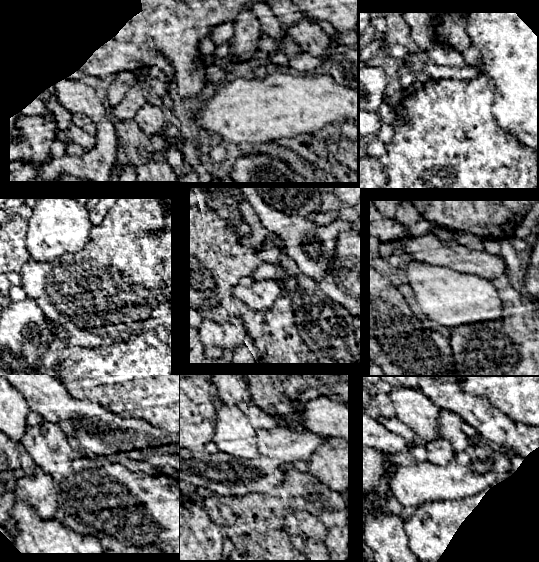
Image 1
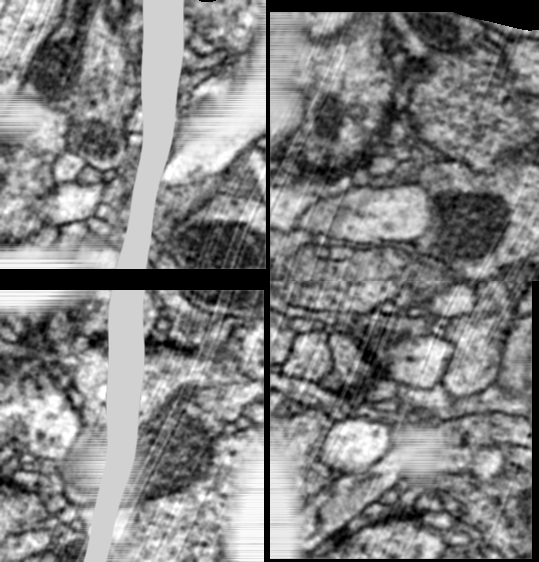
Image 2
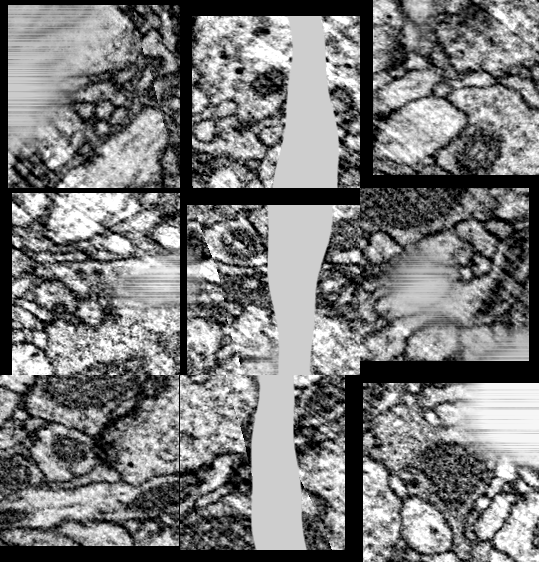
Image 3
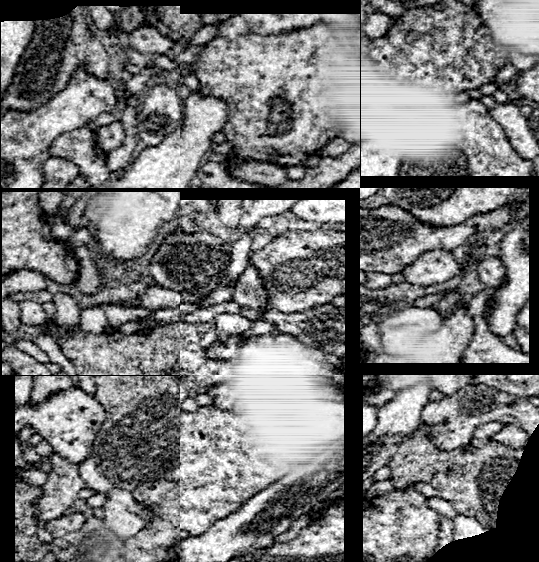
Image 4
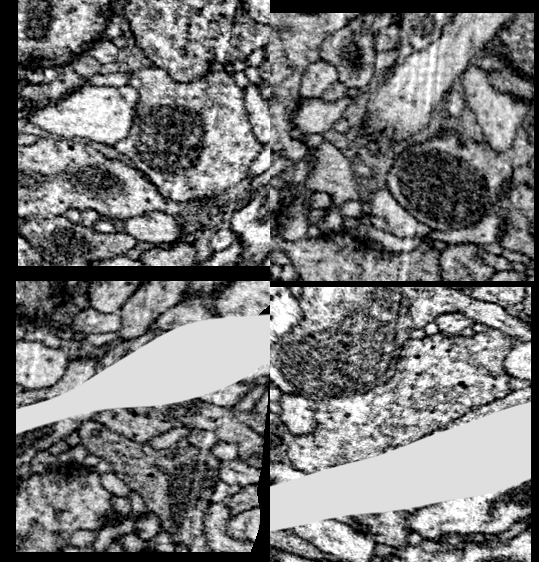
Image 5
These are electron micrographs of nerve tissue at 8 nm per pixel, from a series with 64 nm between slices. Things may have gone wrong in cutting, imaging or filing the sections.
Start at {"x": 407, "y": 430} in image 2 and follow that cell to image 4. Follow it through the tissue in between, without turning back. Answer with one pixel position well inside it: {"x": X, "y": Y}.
{"x": 451, "y": 420}

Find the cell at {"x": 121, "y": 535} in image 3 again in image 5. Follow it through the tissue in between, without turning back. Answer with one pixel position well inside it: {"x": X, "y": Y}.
{"x": 341, "y": 542}

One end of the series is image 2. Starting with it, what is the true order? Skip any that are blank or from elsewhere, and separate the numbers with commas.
2, 5, 4, 1, 3

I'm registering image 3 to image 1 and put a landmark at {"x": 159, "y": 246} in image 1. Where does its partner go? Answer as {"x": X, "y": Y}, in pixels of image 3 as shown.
{"x": 105, "y": 316}

